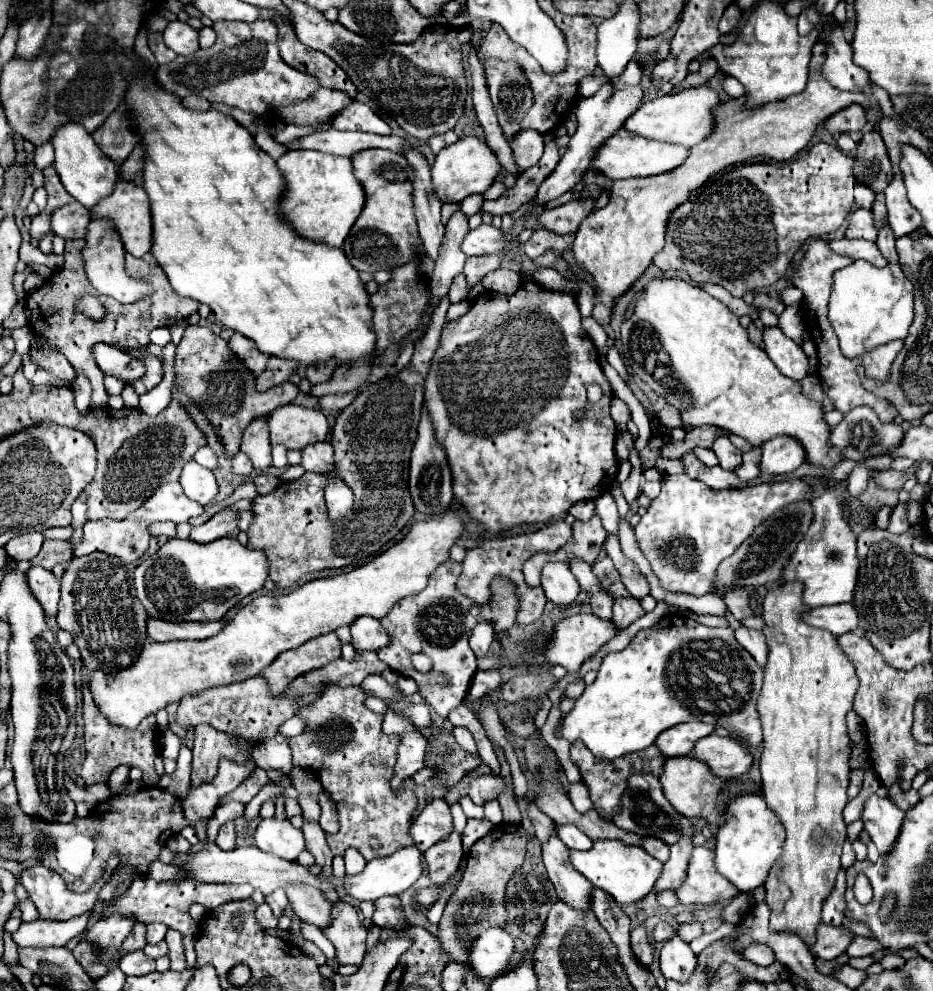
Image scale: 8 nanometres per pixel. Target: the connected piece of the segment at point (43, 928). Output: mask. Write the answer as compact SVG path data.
M81 914L69 922L21 922L19 930L13 934L17 946L65 946L71 938L87 928L89 914Z

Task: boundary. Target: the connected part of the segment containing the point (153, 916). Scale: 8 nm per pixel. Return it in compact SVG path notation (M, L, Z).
M137 878L123 896L113 900L111 908L105 908L103 902L97 902L93 912L105 912L109 914L129 914L135 920L149 924L149 922L163 922L169 928L177 928L183 938L185 938L185 956L187 956L187 966L195 966L195 944L198 927L192 921L189 908L193 902L203 904L207 910L215 910L217 906L229 902L229 900L245 900L253 892L253 886L249 884L201 884L199 880L181 880L181 884L165 884L165 882L155 882L153 878Z

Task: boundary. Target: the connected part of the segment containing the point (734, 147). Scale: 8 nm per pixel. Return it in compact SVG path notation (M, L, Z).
M825 38L813 46L809 80L803 92L789 96L789 100L761 104L761 108L741 108L741 104L745 104L745 96L721 104L715 112L717 128L707 140L691 148L691 154L683 166L659 176L617 180L613 184L609 204L601 210L593 210L581 222L571 252L575 256L575 262L593 278L593 290L595 290L593 318L601 326L607 326L611 322L613 306L617 298L623 296L635 284L635 280L651 264L653 256L663 248L665 224L669 220L669 214L679 204L689 200L691 192L701 188L701 184L709 176L721 172L727 166L745 162L755 156L773 158L777 162L791 160L809 144L819 124L823 124L829 116L833 116L833 112L839 112L849 104L861 104L863 108L867 108L875 102L881 106L885 116L891 116L899 124L903 124L893 112L889 94L877 84L871 84L871 94L843 92L833 88L829 80L825 80L825 76L821 74L821 66L825 62L825 50L827 50Z

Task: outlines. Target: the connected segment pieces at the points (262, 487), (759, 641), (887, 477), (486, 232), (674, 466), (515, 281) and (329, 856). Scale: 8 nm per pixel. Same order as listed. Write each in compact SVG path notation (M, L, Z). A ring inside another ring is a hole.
M259 474L254 479L256 489L262 495L273 491L280 483L281 480L279 478L266 474Z
M741 626L741 628L735 630L735 638L737 638L737 642L757 660L759 666L765 666L767 656L769 656L769 650L767 650L767 642L765 642L763 632Z
M917 462L907 470L907 472L897 472L897 470L883 470L883 472L879 472L877 474L877 478L879 478L879 484L883 486L883 488L887 488L887 490L901 490L903 488L903 484L905 484L905 480L911 476L911 474L915 474L917 472Z
M481 224L479 228L471 230L463 244L461 250L467 256L487 256L487 254L497 254L505 248L505 238L501 234L499 228L491 226L491 224Z
M659 456L659 460L657 460L655 468L657 468L663 476L665 476L665 474L683 474L683 472L685 472L681 460L665 460L665 458L661 458L661 456Z
M503 268L489 272L489 276L485 276L481 284L485 286L487 292L499 292L499 294L515 294L521 286L519 272L503 270Z
M303 820L303 826L301 826L303 834L305 834L305 840L307 840L307 846L309 846L309 852L315 856L317 864L323 866L323 876L331 876L331 860L333 860L333 852L329 850L329 844L325 840L325 832L321 830L321 826L317 822L309 822L309 820Z

